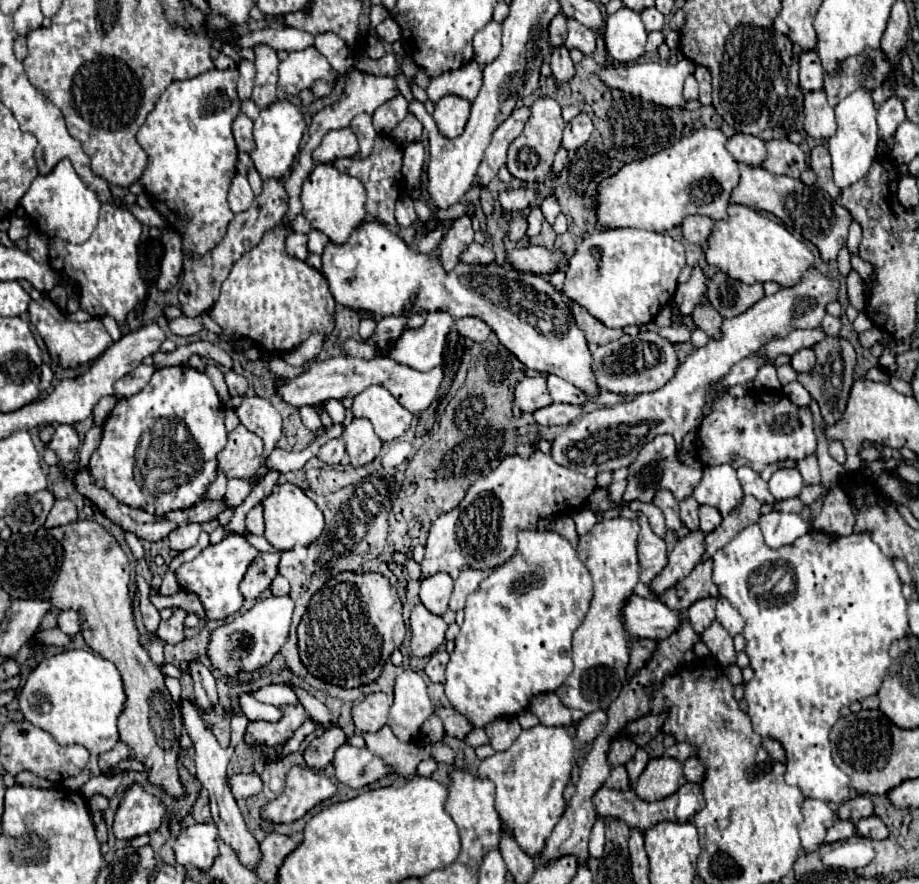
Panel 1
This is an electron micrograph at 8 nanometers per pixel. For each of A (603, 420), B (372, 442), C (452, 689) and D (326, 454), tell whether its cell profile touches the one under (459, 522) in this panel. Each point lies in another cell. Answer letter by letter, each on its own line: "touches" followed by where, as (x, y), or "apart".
A: touches (570, 468)
B: apart
C: touches (516, 547)
D: apart

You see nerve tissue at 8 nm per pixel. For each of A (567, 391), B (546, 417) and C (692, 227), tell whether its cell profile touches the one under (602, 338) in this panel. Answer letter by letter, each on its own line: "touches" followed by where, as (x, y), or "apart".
A: apart
B: apart
C: apart

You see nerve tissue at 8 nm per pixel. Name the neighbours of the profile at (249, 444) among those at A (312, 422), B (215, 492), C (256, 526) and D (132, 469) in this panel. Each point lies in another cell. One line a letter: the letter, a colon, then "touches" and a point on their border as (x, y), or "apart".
A: apart
B: touches (224, 473)
C: apart
D: touches (220, 452)

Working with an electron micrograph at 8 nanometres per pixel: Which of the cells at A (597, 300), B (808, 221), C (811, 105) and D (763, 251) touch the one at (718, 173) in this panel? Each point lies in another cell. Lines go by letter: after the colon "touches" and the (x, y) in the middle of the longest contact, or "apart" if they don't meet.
A: touches (633, 227)
B: touches (737, 183)
C: apart
D: touches (726, 214)

